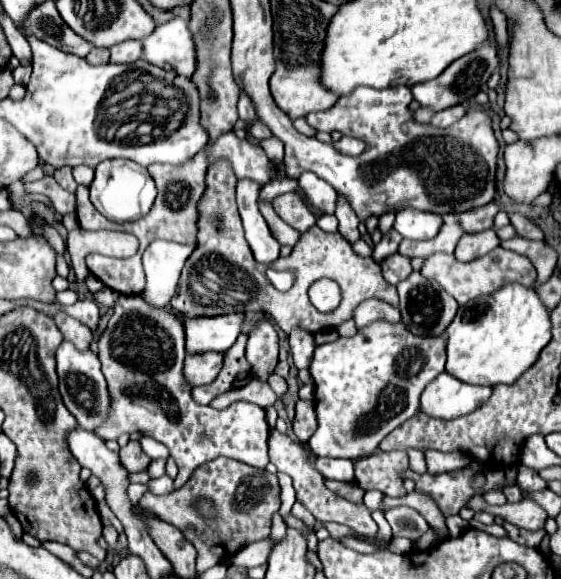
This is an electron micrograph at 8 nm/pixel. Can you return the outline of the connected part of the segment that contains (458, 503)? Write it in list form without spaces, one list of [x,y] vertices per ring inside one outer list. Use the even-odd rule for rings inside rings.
[[[470,463],[470,467],[452,471],[452,473],[432,475],[428,471],[416,473],[412,469],[406,469],[406,471],[400,471],[400,475],[404,481],[406,479],[414,481],[416,489],[428,495],[438,505],[444,517],[450,517],[450,515],[458,515],[460,509],[464,509],[470,497],[474,495],[470,487],[470,475],[474,475],[474,471],[480,471],[480,469],[482,467],[478,467],[478,463]]]

